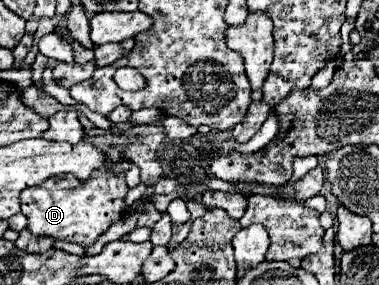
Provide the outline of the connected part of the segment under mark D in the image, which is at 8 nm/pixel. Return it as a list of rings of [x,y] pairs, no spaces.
[[[107,130],[101,136],[87,136],[93,146],[99,146],[105,154],[107,164],[93,172],[87,180],[75,180],[69,174],[47,178],[43,184],[25,188],[21,192],[21,212],[27,216],[29,224],[27,230],[35,232],[35,236],[49,236],[53,240],[63,242],[75,242],[83,248],[97,242],[97,238],[107,232],[107,228],[115,222],[119,222],[125,212],[125,196],[129,192],[129,186],[125,182],[123,172],[113,172],[113,166],[117,166],[123,160],[123,148],[117,148],[113,142],[121,136],[121,132]]]

